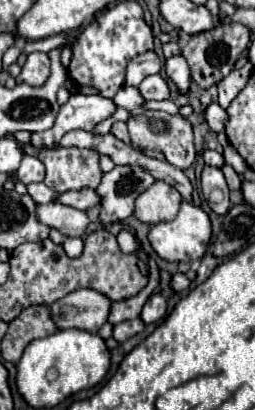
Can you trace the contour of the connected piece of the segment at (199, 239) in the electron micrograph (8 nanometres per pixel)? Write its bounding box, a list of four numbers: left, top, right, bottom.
[149,203,211,261]

